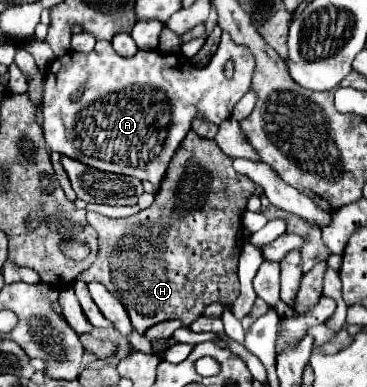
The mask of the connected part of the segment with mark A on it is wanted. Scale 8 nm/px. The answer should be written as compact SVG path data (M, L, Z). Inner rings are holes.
M224 32L224 38L220 40L220 46L216 50L216 54L210 58L210 62L204 66L204 68L194 68L192 62L182 56L182 54L162 54L162 52L156 52L156 50L138 50L134 56L130 58L124 58L120 54L114 52L112 44L110 42L96 42L96 50L84 54L84 52L70 52L70 54L64 54L62 58L56 58L48 72L46 72L46 86L44 86L44 138L46 138L46 144L50 150L58 152L58 154L64 154L64 156L70 156L74 160L80 160L92 168L98 168L98 170L104 170L104 172L116 172L116 174L126 174L126 176L134 176L138 180L148 180L152 184L160 184L162 178L164 178L164 172L168 168L168 162L170 162L170 156L174 156L176 148L180 146L180 142L184 140L184 136L188 134L190 126L192 126L192 118L196 116L204 116L208 118L210 122L214 124L222 124L224 120L228 120L232 116L232 108L236 106L236 102L250 90L250 82L252 82L252 74L254 74L254 68L256 68L256 62L254 62L254 54L250 52L250 48L246 46L238 46L234 44L234 40L230 38L228 32ZM226 60L234 60L234 76L232 78L226 78L222 74L222 66L226 64ZM82 90L80 98L78 100L72 100L72 96Z

